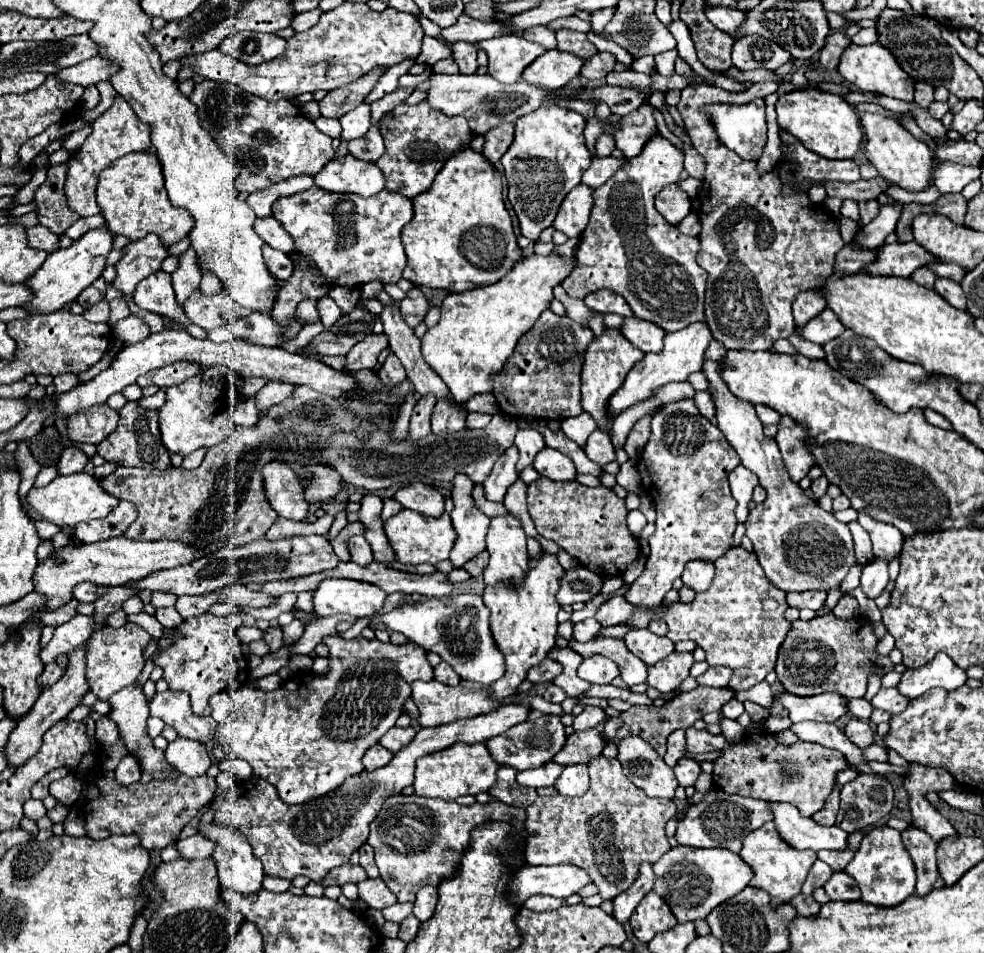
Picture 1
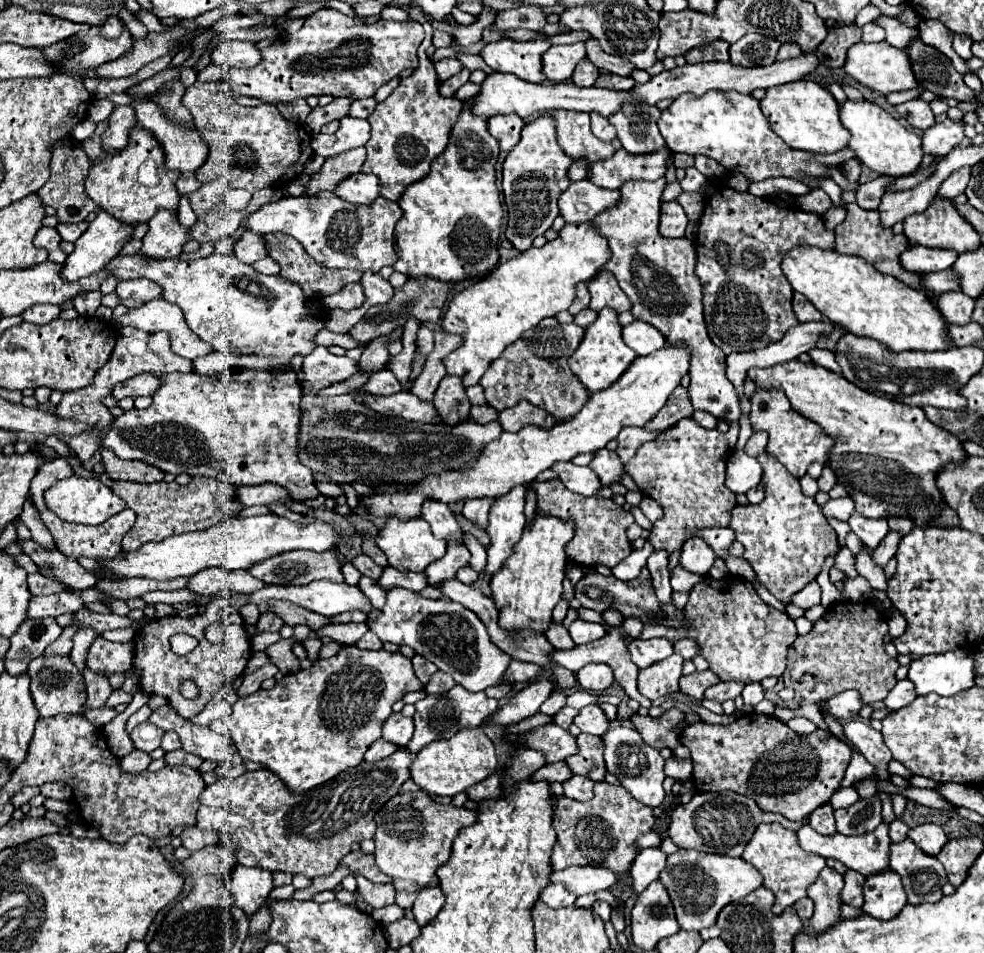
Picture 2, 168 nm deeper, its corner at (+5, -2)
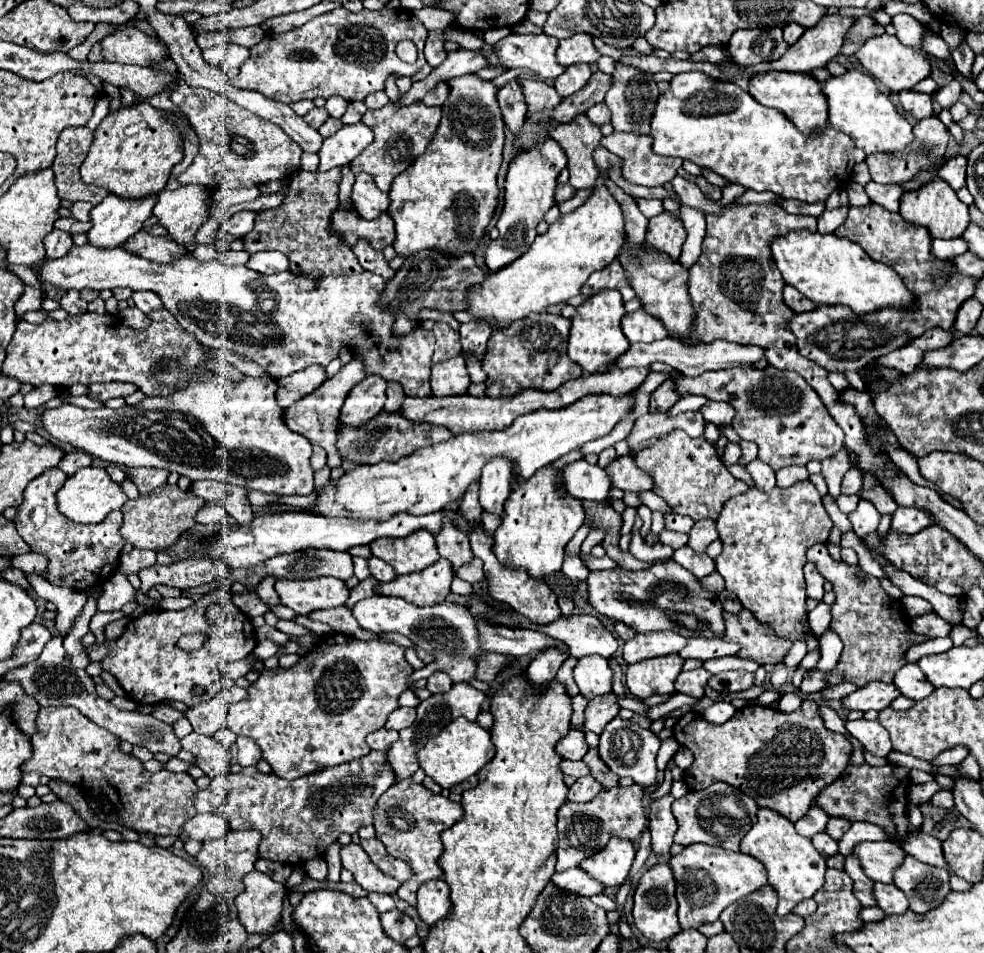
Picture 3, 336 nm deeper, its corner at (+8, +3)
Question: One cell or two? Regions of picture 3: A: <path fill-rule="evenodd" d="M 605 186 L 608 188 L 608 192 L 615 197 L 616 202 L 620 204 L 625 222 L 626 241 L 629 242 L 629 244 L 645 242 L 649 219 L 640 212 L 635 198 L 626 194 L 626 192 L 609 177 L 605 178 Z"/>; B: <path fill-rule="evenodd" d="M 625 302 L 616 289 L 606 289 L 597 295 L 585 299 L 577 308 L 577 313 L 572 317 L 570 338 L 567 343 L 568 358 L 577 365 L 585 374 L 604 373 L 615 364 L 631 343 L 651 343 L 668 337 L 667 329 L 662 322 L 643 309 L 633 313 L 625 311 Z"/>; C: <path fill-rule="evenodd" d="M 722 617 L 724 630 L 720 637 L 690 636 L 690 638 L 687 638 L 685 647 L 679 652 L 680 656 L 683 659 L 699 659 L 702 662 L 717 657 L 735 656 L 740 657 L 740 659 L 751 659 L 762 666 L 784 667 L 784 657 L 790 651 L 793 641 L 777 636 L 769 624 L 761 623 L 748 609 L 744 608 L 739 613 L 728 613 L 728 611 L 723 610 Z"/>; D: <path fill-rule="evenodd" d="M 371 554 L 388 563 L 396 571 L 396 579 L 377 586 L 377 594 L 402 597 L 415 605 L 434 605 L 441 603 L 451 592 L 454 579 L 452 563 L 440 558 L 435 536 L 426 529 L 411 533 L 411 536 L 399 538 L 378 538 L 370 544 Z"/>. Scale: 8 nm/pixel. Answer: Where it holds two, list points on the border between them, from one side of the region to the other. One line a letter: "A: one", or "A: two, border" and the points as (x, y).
A: one
B: two, border (627, 312), (620, 319), (620, 328), (630, 343)
C: two, border (719, 637), (738, 646), (735, 655)
D: two, border (441, 558), (438, 558), (421, 571), (397, 575)

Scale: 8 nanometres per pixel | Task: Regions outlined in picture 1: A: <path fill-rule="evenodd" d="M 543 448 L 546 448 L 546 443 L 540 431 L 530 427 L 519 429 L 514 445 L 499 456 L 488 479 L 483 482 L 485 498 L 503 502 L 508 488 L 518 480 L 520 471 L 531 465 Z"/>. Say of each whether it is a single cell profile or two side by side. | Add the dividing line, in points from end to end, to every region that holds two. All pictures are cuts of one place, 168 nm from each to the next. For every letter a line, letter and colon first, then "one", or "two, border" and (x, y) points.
A: two, border (515, 444), (518, 451), (516, 462), (518, 473)

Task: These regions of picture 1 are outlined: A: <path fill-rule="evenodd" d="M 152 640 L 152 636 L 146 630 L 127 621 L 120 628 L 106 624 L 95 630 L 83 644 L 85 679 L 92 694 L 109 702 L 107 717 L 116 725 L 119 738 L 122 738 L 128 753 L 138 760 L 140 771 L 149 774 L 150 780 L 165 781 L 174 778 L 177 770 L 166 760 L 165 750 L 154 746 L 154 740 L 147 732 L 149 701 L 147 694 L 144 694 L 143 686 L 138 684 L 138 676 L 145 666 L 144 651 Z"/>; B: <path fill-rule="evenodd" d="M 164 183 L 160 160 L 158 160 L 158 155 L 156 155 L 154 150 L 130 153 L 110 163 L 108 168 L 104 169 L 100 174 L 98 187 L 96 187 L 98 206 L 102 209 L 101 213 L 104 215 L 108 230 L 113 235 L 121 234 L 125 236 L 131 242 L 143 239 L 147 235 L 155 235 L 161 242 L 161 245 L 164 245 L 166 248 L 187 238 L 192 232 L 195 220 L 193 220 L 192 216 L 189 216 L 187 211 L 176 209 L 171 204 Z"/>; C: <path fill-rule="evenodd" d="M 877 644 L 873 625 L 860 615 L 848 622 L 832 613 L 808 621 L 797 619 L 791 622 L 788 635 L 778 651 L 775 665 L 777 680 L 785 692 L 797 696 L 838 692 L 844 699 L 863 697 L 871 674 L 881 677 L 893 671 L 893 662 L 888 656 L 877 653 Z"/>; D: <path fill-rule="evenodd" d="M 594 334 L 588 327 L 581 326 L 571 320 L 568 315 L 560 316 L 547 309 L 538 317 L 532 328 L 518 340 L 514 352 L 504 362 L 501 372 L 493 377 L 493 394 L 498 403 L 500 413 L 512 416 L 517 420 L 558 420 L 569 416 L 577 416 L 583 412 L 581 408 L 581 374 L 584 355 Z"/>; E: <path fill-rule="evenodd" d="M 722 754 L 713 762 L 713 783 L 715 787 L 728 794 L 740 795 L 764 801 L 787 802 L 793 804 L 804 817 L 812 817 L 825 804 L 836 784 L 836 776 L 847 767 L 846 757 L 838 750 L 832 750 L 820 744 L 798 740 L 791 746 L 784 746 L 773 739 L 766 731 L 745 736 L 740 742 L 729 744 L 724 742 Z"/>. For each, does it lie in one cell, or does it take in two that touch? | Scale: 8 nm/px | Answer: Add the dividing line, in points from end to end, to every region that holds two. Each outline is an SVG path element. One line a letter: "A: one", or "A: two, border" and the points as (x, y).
A: one
B: one
C: one
D: one
E: one

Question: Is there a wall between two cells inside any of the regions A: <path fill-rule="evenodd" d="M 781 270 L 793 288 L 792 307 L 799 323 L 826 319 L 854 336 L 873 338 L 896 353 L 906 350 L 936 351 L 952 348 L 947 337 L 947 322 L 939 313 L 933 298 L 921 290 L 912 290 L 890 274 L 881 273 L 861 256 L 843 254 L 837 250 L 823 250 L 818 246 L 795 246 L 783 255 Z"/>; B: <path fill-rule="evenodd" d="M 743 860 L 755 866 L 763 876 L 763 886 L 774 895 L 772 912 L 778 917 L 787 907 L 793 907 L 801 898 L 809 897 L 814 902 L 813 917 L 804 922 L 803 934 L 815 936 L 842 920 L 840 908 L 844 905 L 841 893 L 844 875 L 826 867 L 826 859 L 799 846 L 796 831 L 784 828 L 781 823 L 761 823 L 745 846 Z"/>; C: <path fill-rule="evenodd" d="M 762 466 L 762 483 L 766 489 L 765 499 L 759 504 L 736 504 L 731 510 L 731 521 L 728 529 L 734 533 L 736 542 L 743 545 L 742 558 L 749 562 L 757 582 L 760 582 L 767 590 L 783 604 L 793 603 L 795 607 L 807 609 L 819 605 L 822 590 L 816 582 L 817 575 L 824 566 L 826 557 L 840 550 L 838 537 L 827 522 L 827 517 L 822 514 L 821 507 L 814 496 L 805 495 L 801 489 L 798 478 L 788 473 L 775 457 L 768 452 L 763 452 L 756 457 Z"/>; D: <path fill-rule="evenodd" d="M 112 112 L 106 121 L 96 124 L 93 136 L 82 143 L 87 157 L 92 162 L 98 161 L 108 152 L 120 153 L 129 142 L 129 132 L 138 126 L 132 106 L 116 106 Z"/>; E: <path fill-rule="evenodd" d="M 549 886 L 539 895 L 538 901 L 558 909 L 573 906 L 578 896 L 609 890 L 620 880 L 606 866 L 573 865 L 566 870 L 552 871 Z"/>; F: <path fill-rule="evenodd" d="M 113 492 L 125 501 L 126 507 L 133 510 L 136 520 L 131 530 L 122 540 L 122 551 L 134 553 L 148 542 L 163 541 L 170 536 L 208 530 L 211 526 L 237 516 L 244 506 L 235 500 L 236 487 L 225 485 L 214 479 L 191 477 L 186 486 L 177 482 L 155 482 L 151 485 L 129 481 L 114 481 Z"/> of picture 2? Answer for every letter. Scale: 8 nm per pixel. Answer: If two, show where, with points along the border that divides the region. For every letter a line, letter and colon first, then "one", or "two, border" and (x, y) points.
A: two, border (794, 292), (798, 291), (824, 318)
B: two, border (826, 867), (807, 888), (808, 896)
C: two, border (815, 579), (813, 578), (797, 592), (791, 598), (792, 602)
D: two, border (106, 120), (107, 128), (100, 138), (101, 149), (104, 153)
E: two, border (552, 883), (560, 881), (578, 895)
F: one

